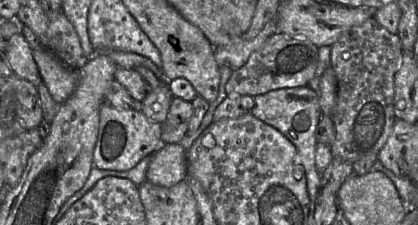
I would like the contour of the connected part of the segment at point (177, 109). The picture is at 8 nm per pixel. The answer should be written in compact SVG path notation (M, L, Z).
M173 97L167 118L162 123L162 144L179 143L187 134L192 114L193 106L190 101Z

